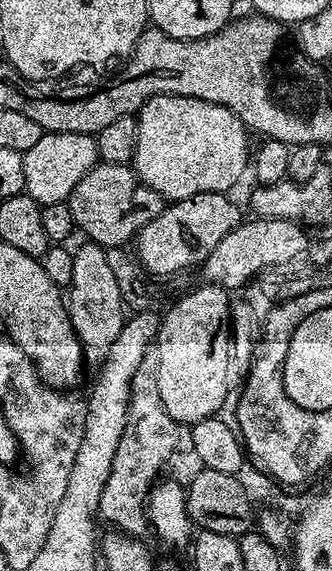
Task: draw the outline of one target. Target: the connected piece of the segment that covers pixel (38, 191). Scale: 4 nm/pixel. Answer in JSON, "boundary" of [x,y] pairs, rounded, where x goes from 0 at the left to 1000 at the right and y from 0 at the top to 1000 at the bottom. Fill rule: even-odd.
{"boundary":[[[136,233],[90,263],[69,266],[78,285],[78,336],[127,363],[202,352],[235,313],[295,287],[289,242],[274,233]]]}

